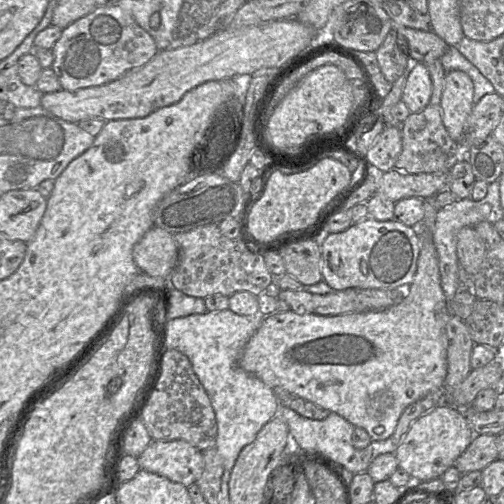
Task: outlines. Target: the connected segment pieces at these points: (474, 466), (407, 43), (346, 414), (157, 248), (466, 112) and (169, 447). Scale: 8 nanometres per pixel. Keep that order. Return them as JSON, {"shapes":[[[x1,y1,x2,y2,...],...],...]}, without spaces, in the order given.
{"shapes":[[[475,435,468,448,454,463,454,467,461,473,482,471,492,462,498,460,496,436]],[[395,25,396,42,399,49,408,58,419,63,430,64,440,59,449,47,433,31,423,31,408,28,402,25]],[[433,199,425,200,425,217,417,225,413,226,420,237,420,254,417,270,410,285,405,288,404,297,396,304,384,310,352,312,336,316,323,316,317,314,297,314,292,310,275,312,265,316,260,327,246,343,239,360,240,367,247,373,262,380,277,391,287,391,305,400,313,402,320,408,334,412,345,418,355,427,363,428,372,441,386,440,392,436,403,411,412,403,425,397,433,391,441,391,447,375,447,336,446,325,449,319,448,303,440,282,438,258,433,235,435,230,436,214,439,209,434,206]],[[153,226,134,245,132,256,142,272,169,279,178,261,178,248,172,234]],[[462,71,447,72,441,96,443,124,460,147,460,135,473,109,474,88,470,77]],[[153,440,137,459,142,470,185,487,194,484,204,470,202,451,184,440]]]}

